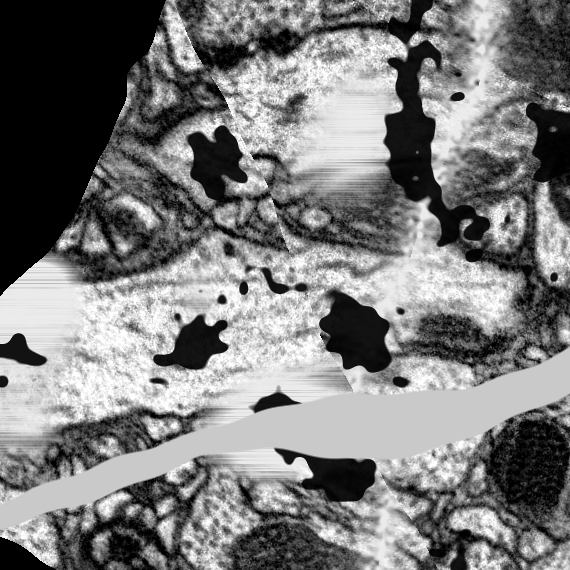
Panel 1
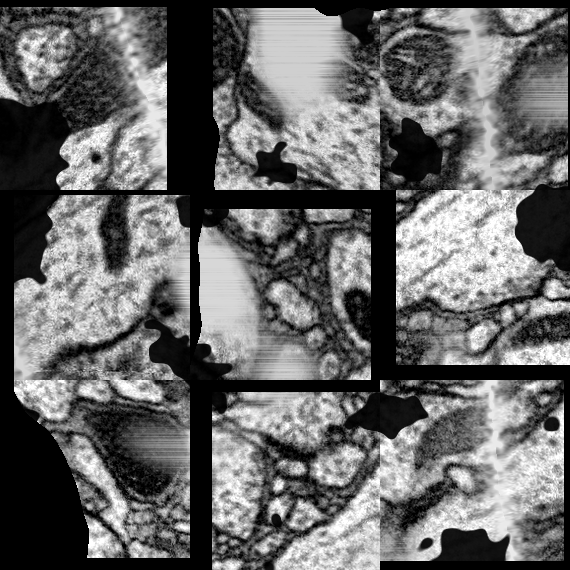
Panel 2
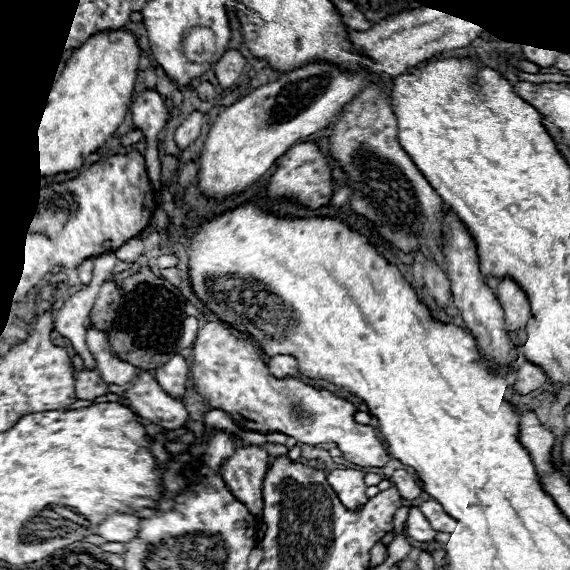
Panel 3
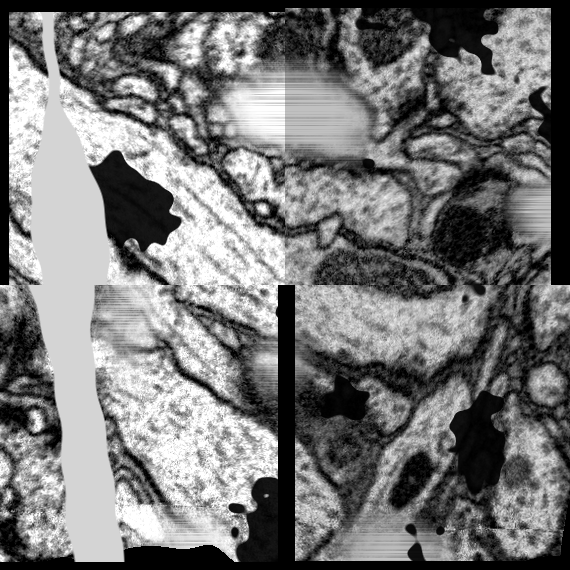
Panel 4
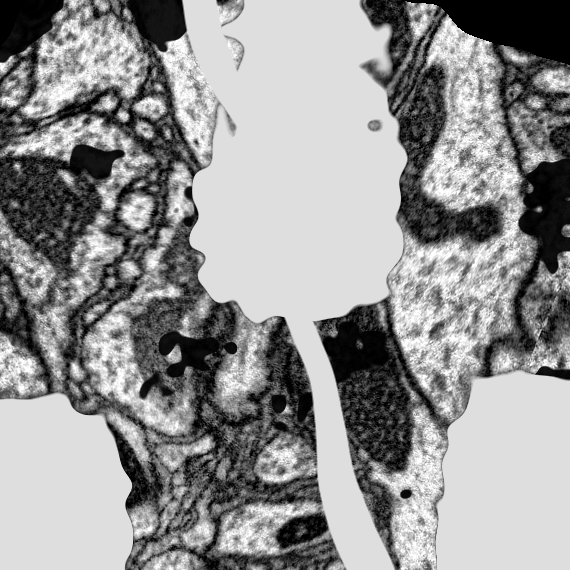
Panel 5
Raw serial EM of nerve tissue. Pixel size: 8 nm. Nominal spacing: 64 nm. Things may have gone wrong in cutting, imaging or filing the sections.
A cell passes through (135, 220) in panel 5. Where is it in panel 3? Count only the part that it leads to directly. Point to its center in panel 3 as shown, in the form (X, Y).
(349, 484)

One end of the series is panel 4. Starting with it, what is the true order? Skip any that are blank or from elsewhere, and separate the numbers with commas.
4, 3, 1, 2, 5

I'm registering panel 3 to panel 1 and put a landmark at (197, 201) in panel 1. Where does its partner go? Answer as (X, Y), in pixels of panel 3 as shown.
(547, 396)

